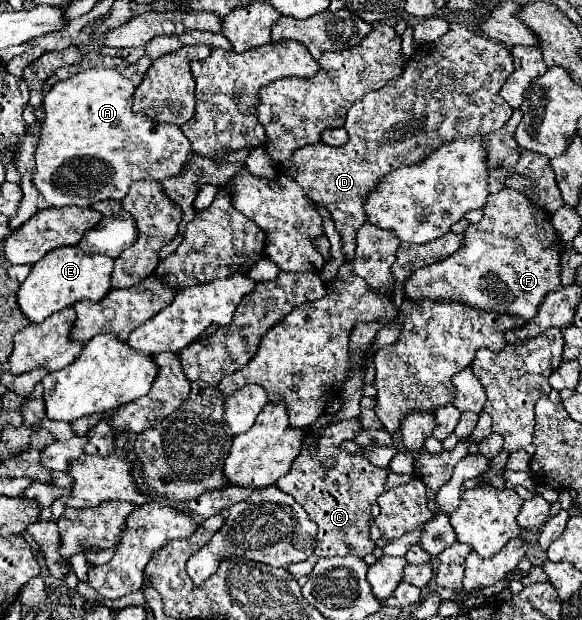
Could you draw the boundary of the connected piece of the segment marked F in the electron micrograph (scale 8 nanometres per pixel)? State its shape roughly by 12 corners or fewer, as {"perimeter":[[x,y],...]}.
{"perimeter":[[504,188],[404,300],[530,322],[562,288],[550,214]]}

